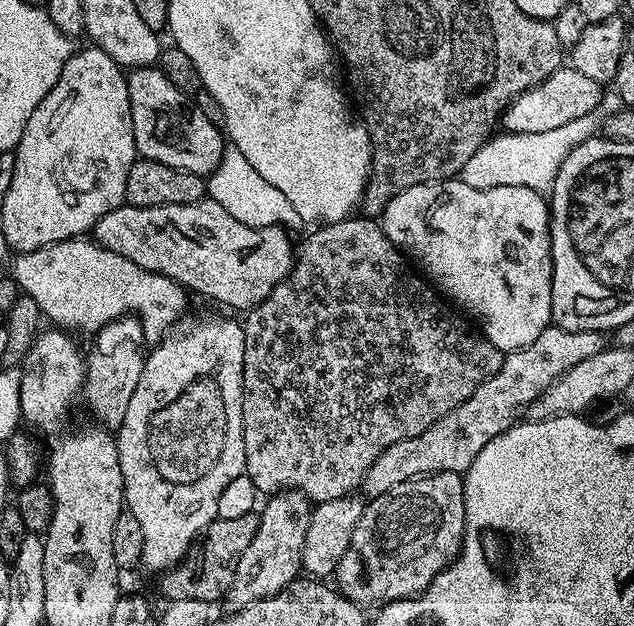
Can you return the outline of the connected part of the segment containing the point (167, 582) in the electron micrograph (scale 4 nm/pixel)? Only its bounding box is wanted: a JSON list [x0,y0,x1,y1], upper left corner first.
[160,511,257,601]

